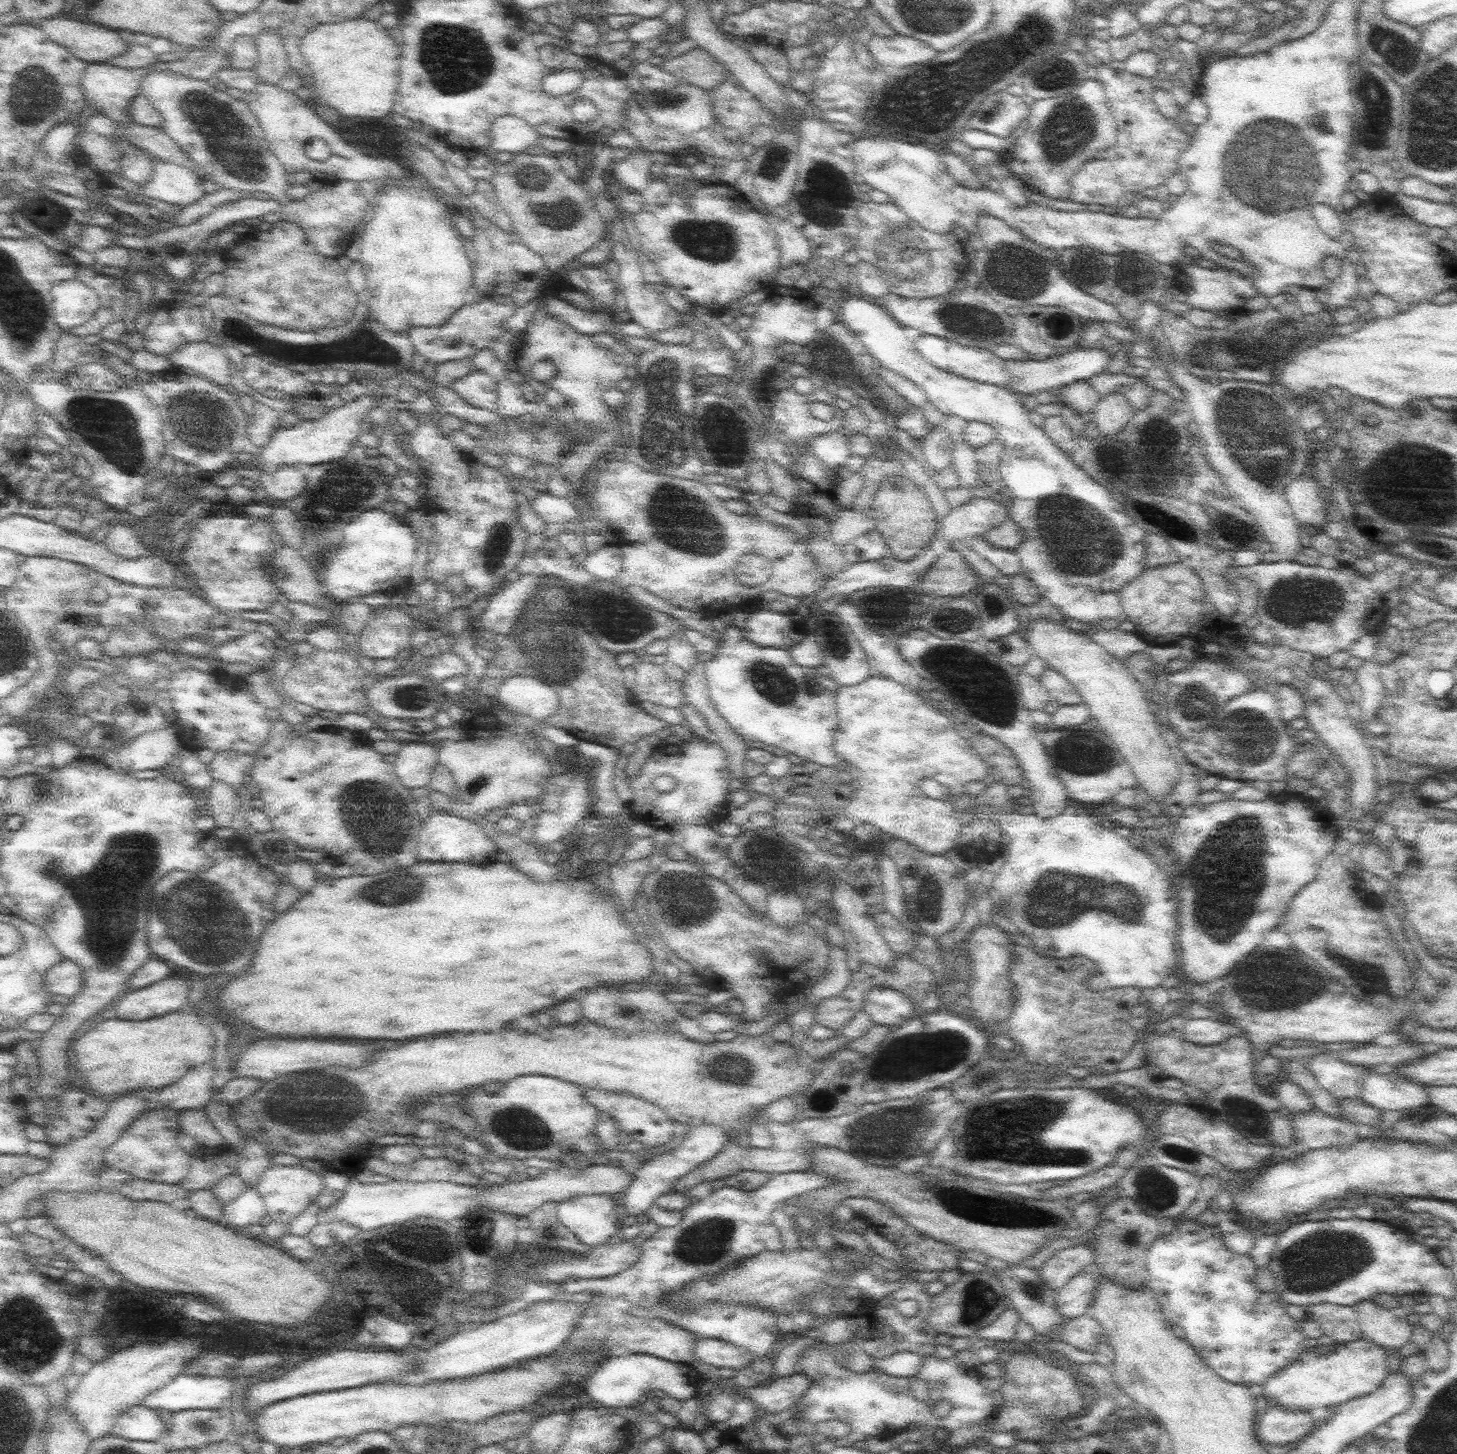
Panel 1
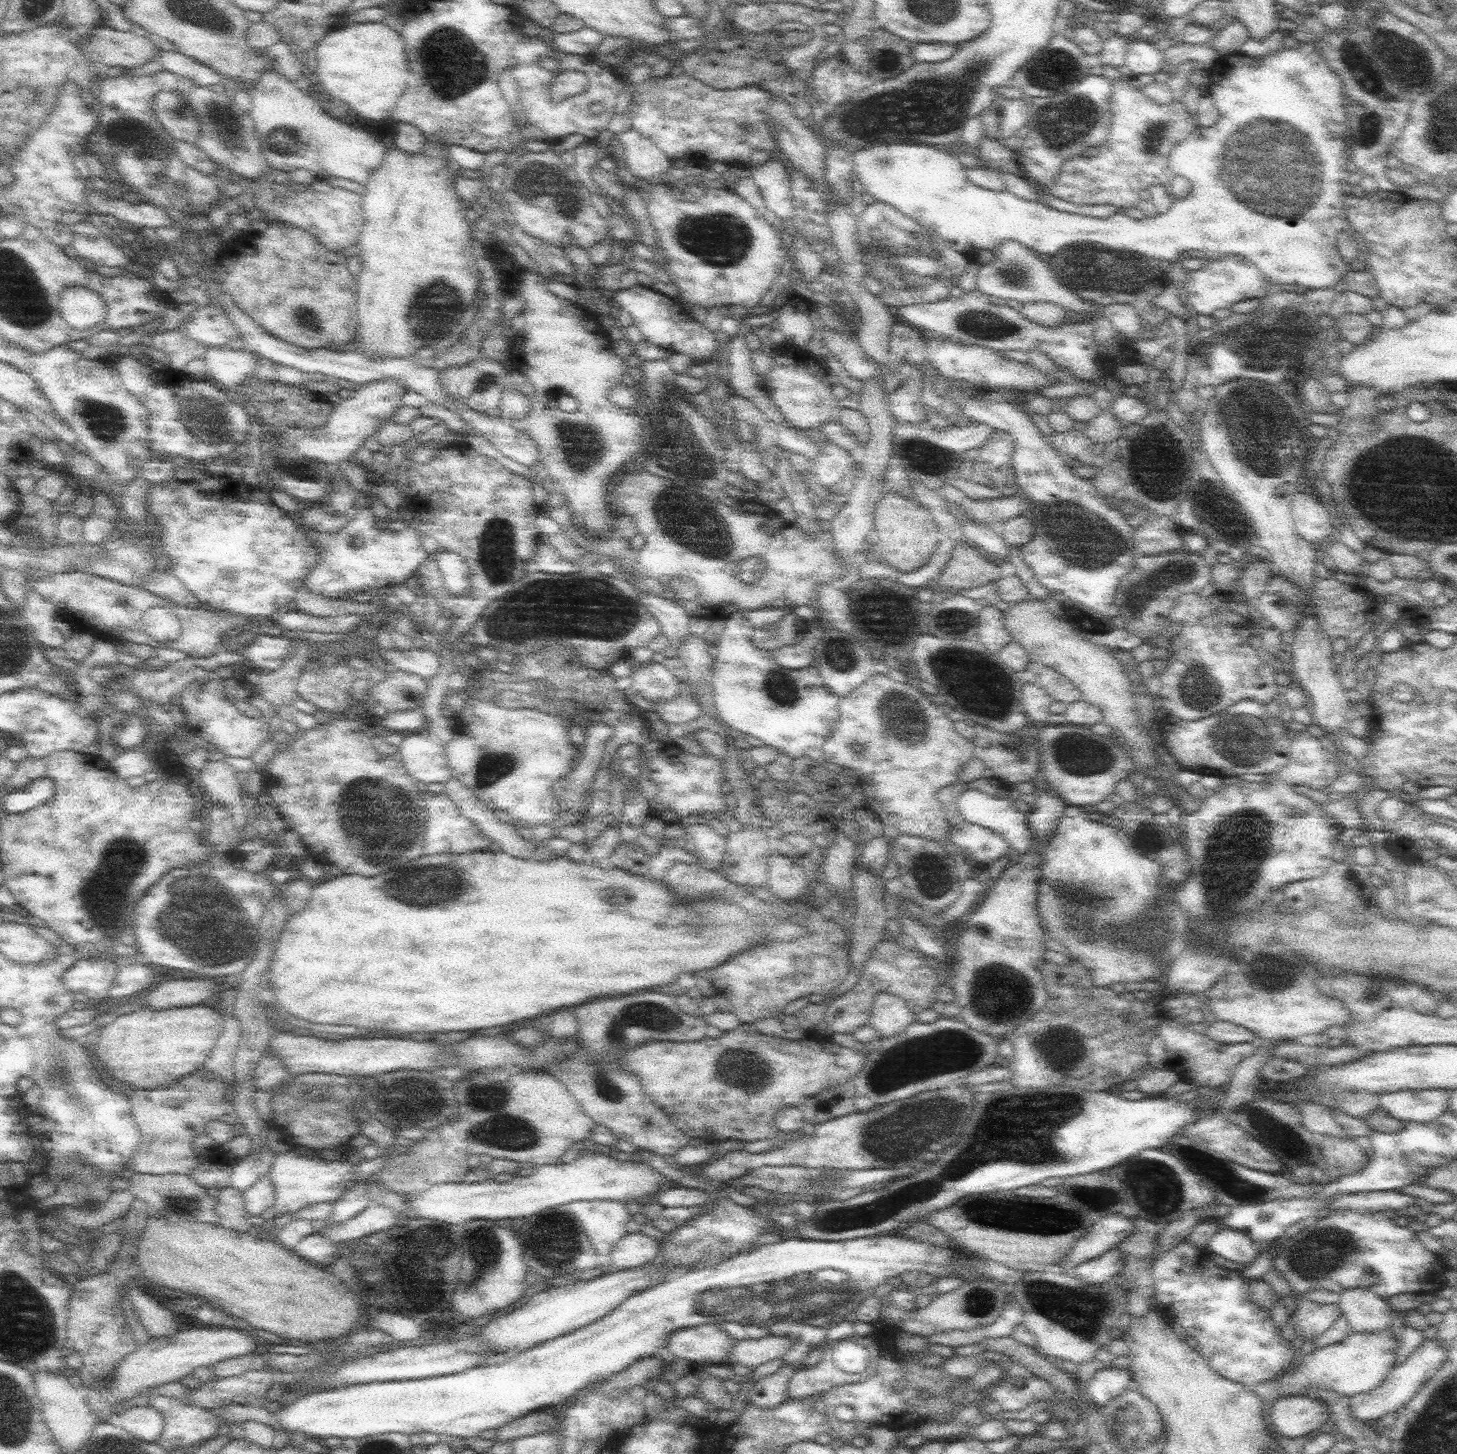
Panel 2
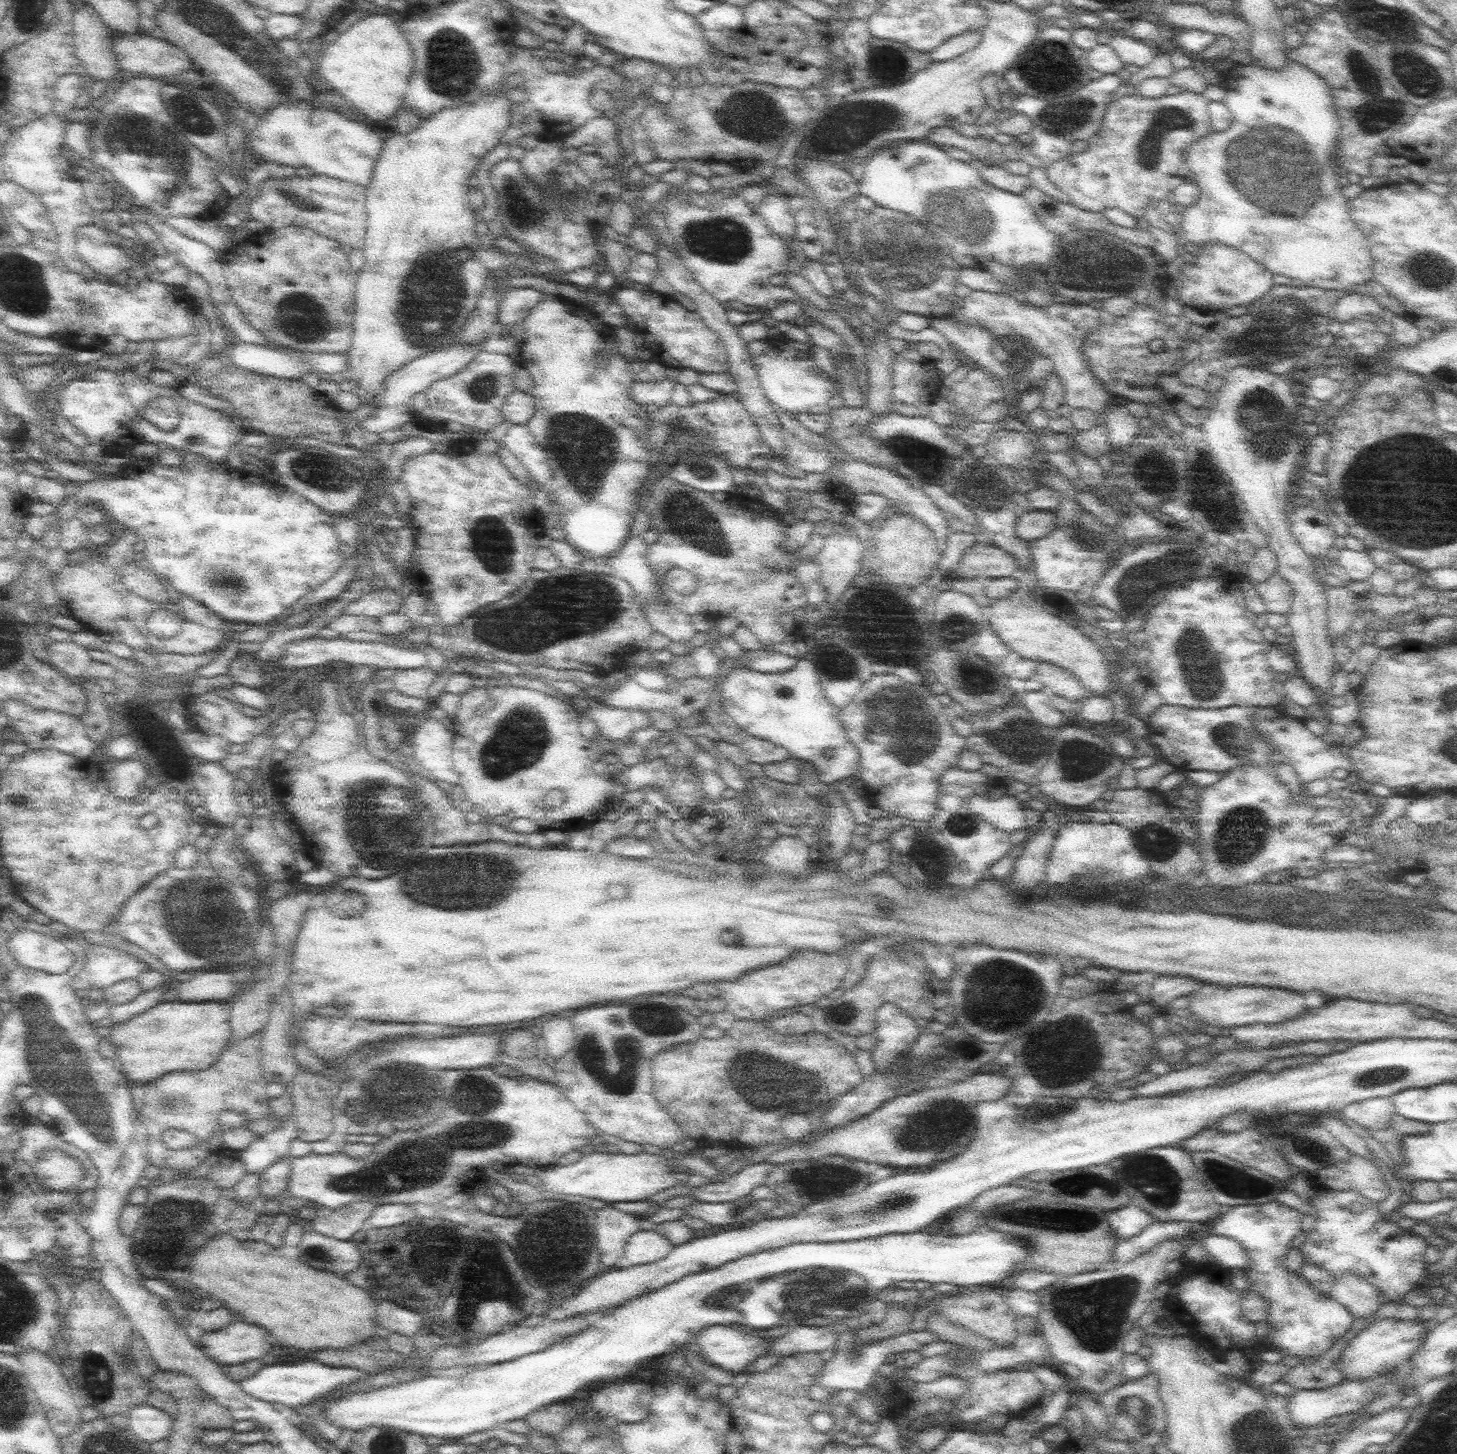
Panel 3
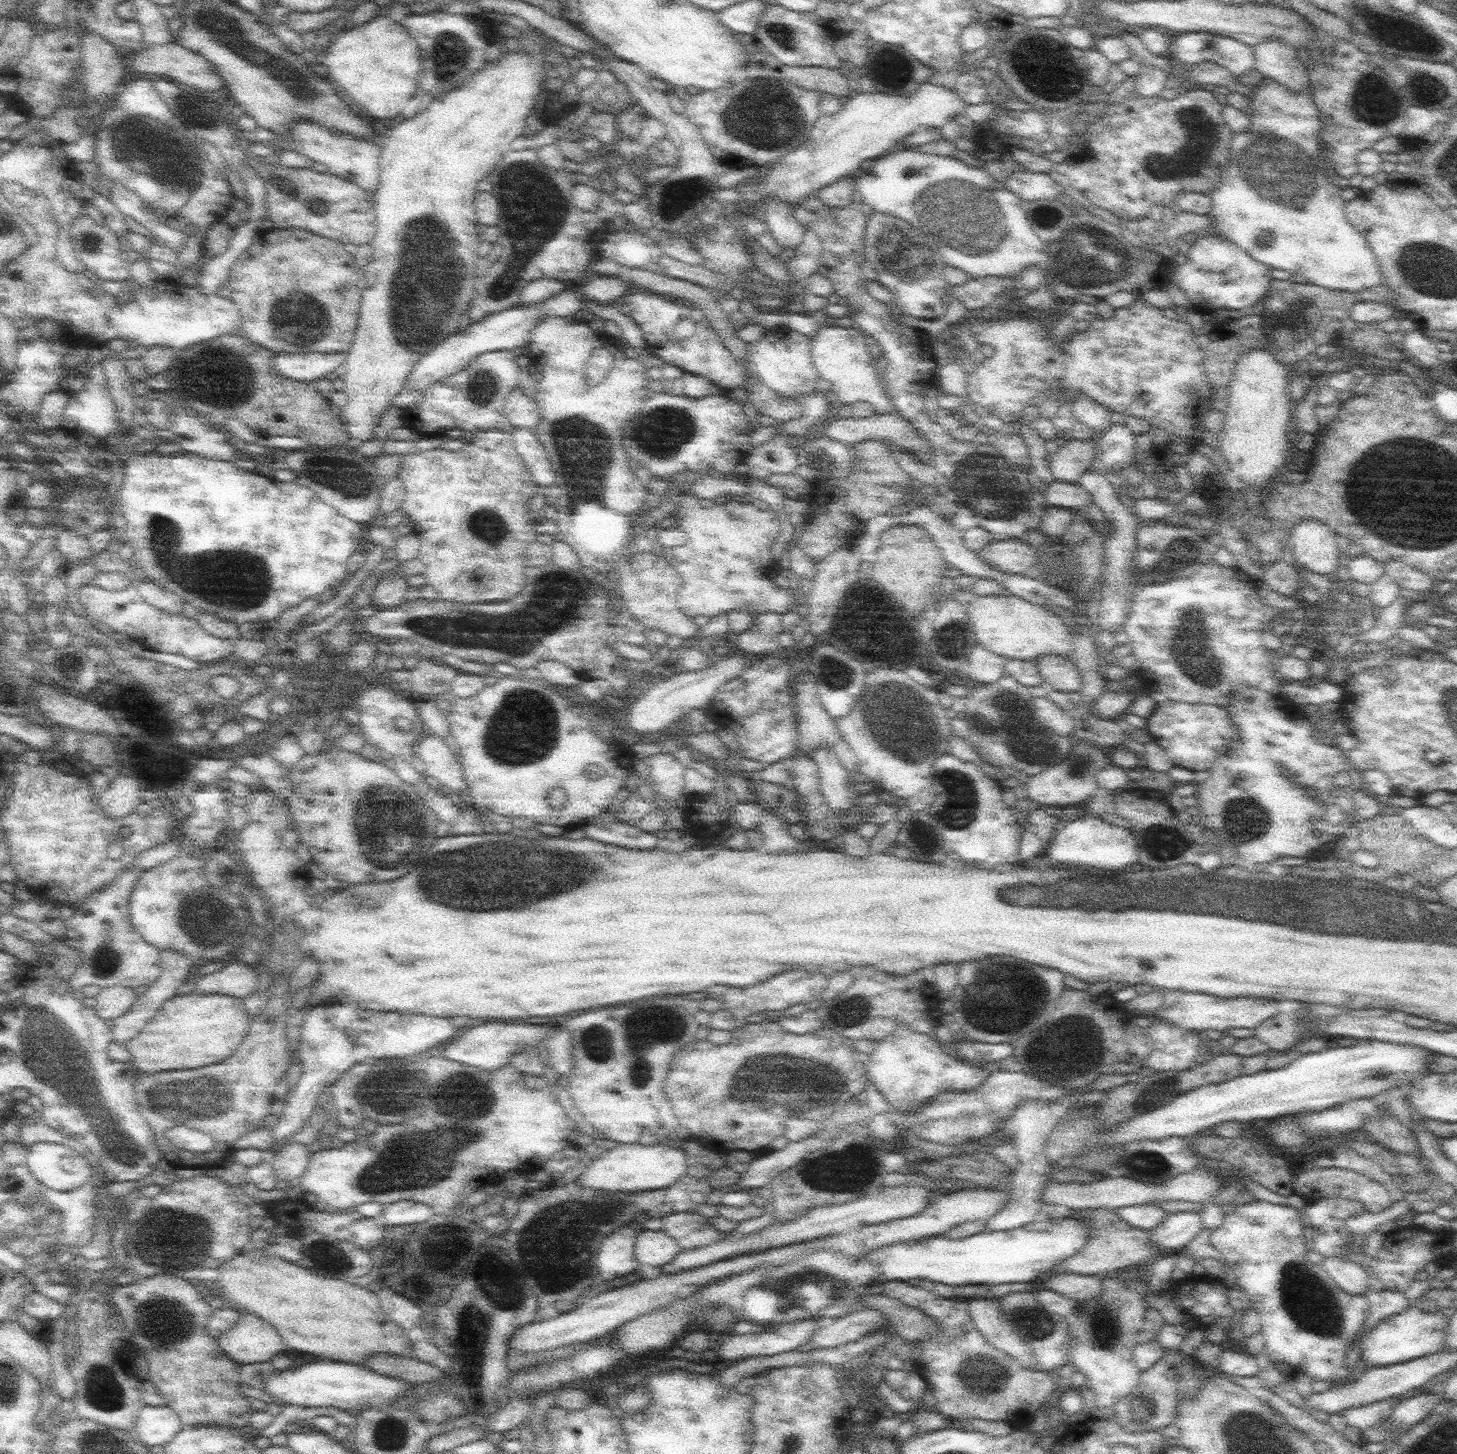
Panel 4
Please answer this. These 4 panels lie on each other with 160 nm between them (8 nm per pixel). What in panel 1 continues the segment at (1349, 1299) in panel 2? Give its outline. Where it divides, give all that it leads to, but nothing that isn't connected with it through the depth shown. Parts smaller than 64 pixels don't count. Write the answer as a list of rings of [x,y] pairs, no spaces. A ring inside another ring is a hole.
[[[1370,1300],[1355,1304],[1361,1336],[1383,1346],[1389,1353],[1411,1342],[1413,1326],[1399,1319],[1392,1309]]]

